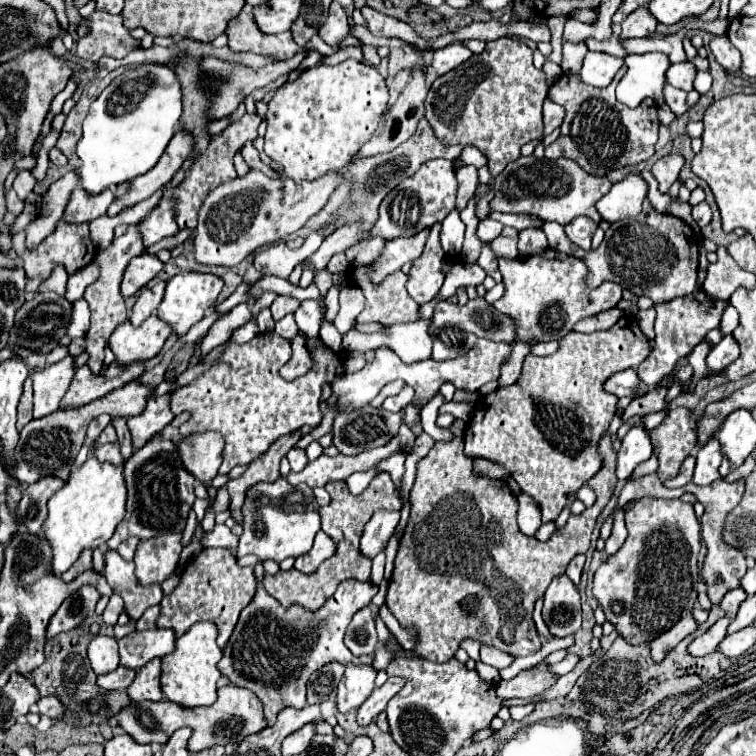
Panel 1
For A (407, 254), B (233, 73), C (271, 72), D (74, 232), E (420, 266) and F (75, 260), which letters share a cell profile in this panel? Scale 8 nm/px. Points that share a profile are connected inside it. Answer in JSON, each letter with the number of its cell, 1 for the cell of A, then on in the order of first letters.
{"A":1,"B":2,"C":2,"D":3,"E":4,"F":3}

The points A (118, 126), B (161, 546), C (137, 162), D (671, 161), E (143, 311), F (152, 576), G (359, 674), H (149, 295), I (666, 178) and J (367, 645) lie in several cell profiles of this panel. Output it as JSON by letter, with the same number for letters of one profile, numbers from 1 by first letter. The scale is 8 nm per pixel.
{"A":1,"B":2,"C":1,"D":3,"E":4,"F":2,"G":5,"H":4,"I":3,"J":6}

